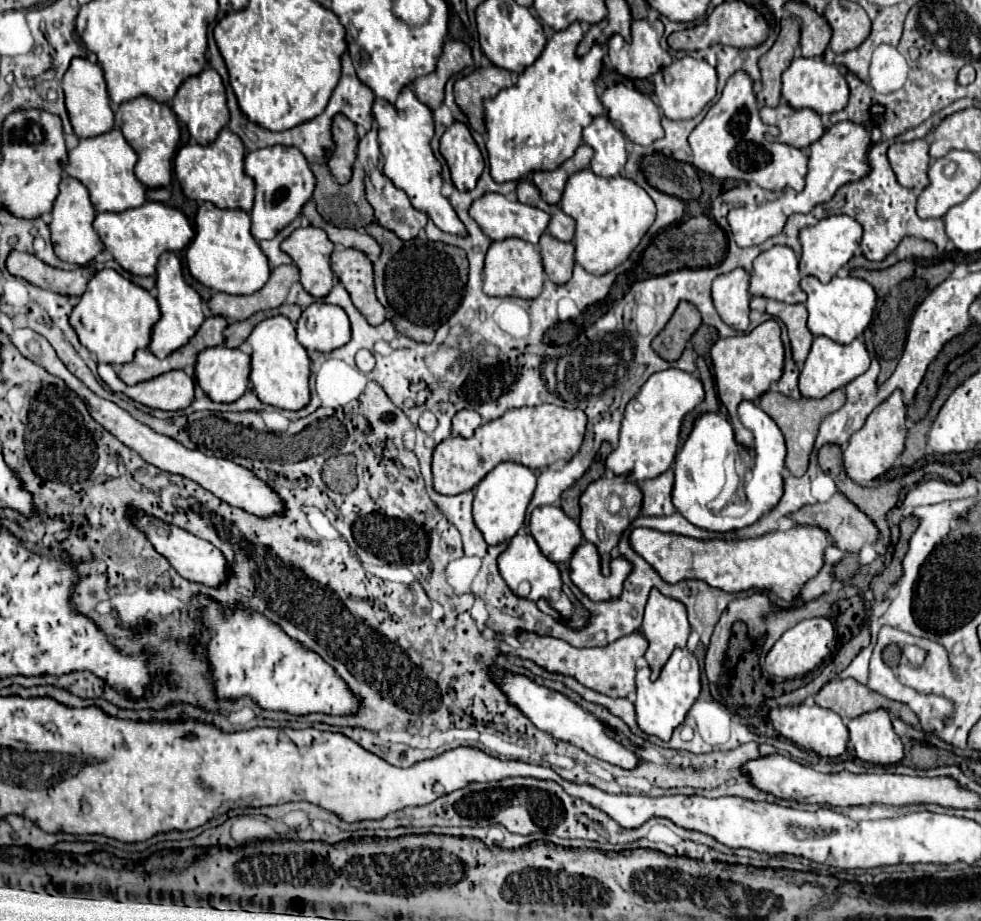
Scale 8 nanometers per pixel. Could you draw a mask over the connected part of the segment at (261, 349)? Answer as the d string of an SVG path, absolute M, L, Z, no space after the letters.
M274 315L270 319L260 321L246 341L252 349L248 379L258 399L266 405L290 409L290 411L306 407L310 401L310 387L308 387L310 359L308 359L308 351L298 343L296 329L292 327L292 323L282 315Z

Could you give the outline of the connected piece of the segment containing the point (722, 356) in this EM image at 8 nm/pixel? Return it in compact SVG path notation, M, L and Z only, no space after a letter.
M770 319L746 335L718 339L710 349L710 357L712 357L712 365L714 365L718 397L724 403L724 407L728 409L728 415L732 419L736 443L740 447L748 447L750 431L740 423L736 409L738 409L740 401L758 399L780 379L782 365L784 365L784 345L780 339L780 327L774 319Z

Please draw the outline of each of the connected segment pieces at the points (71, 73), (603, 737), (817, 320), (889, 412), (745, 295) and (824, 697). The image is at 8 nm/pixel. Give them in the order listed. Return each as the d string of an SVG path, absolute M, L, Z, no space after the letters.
M74 57L68 71L64 73L62 89L66 97L66 109L70 115L70 123L74 127L74 133L80 139L102 135L114 127L114 111L110 107L106 79L104 79L104 71L100 65L90 63L88 59L82 59L82 57Z
M492 669L492 675L502 685L502 689L508 695L510 703L516 705L538 729L550 733L556 739L568 741L568 743L584 749L588 755L592 755L592 757L596 757L600 761L612 763L612 765L622 767L622 769L638 767L640 759L626 745L622 745L618 739L608 735L608 727L604 725L604 721L600 721L596 715L592 715L590 711L586 711L584 707L580 707L578 703L574 703L566 695L556 693L552 689L546 689L546 687L534 683L528 677L518 675L518 673L504 673L500 669Z
M802 277L802 291L808 295L808 329L814 335L824 335L836 343L850 343L864 333L872 321L876 307L876 293L870 283L858 277L834 277L830 283L820 283L816 277Z
M894 391L886 401L882 401L866 419L864 427L858 429L848 445L844 447L844 469L848 477L852 477L856 483L870 483L876 477L884 475L900 457L904 451L904 439L906 439L906 405L902 401L902 391Z
M734 269L720 275L712 283L712 299L722 321L736 331L746 331L750 324L750 275L744 269Z
M832 679L828 681L814 697L814 701L820 707L832 709L838 715L846 715L846 717L858 717L862 713L870 713L876 709L886 709L890 713L898 713L898 717L902 717L902 721L914 725L918 723L918 717L914 715L914 711L910 711L910 707L906 707L904 703L894 703L892 699L886 699L882 695L878 695L876 691L868 689L866 685L860 685L854 679Z

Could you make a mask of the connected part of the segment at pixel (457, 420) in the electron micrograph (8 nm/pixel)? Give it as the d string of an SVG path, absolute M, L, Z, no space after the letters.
M470 409L458 411L452 419L452 431L460 437L472 437L480 425L482 425L482 417Z

